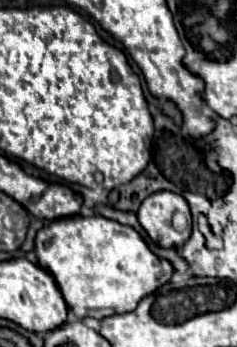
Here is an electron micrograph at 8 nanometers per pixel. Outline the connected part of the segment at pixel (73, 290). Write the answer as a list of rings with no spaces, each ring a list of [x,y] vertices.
[[[72,216],[52,222],[38,232],[36,254],[38,264],[56,278],[70,312],[80,318],[132,312],[144,296],[154,294],[174,274],[172,264],[158,258],[134,228],[104,216]]]

